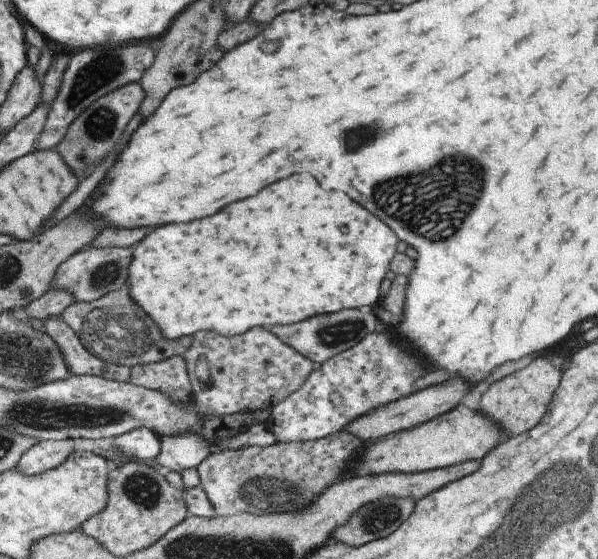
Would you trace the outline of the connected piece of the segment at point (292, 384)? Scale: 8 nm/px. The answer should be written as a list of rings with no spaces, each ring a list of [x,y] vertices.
[[[254,326],[237,336],[221,336],[199,331],[191,335],[190,345],[181,355],[194,397],[195,411],[200,416],[230,416],[238,412],[270,410],[275,403],[297,390],[312,371],[312,362],[282,343],[268,328]]]

